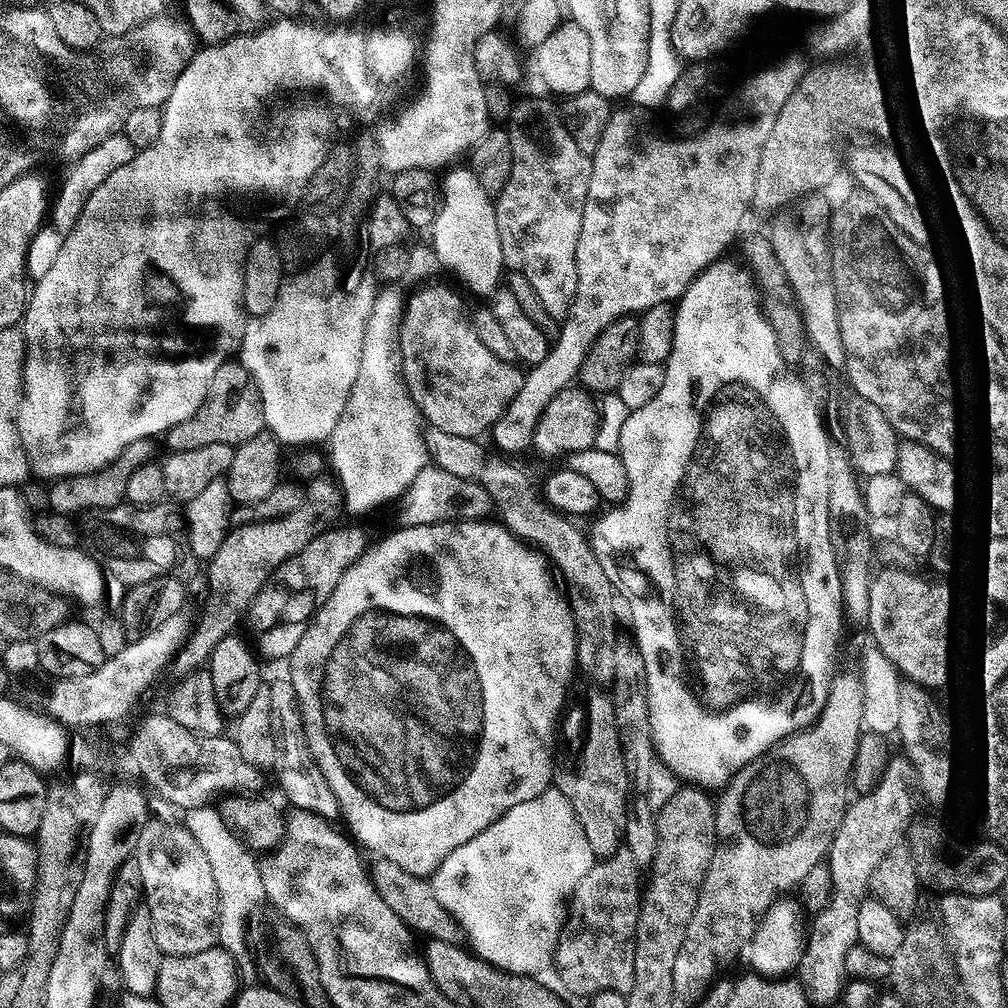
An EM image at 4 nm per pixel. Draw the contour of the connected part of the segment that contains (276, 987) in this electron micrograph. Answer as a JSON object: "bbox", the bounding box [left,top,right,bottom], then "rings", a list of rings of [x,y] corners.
{"bbox":[248,906,321,1002],"rings":[[[261,906],[249,915],[248,952],[252,955],[252,964],[261,976],[263,987],[277,993],[286,1000],[302,1002],[312,1000],[316,992],[321,991],[320,971],[312,953],[312,947],[304,939],[304,933],[294,924],[288,923],[279,912]]]}

